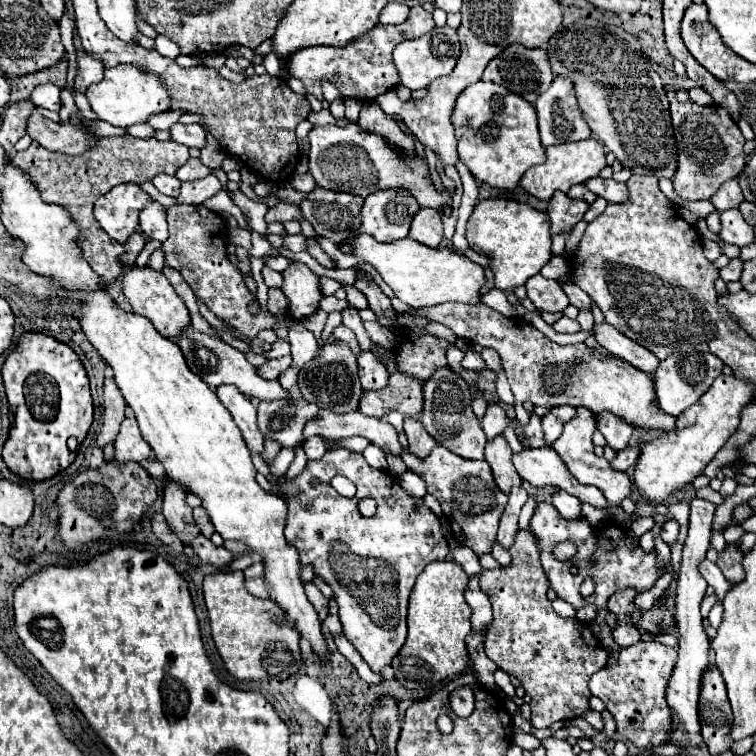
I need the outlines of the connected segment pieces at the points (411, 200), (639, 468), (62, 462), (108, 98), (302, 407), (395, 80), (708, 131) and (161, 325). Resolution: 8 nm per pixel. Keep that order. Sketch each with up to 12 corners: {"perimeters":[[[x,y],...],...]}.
{"perimeters":[[[407,189],[365,197],[361,227],[377,241],[403,239],[419,211]],[[717,377],[675,433],[643,445],[651,503],[691,483],[735,433],[753,385]],[[25,333],[3,365],[3,461],[27,481],[67,469],[93,423],[65,343]],[[133,65],[105,69],[85,95],[115,127],[169,109],[165,85]],[[295,401],[259,403],[257,427],[281,447],[297,447],[317,407]],[[411,7],[345,47],[307,47],[289,71],[319,101],[327,77],[343,97],[373,101],[399,85],[393,49],[435,27]],[[671,103],[675,193],[711,199],[743,171],[745,137],[719,105]],[[131,267],[123,295],[167,339],[191,323],[163,273]]]}

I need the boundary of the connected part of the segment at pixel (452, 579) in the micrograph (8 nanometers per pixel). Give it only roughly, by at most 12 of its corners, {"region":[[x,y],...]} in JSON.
{"region":[[429,563],[409,597],[409,635],[391,665],[425,693],[469,657],[469,575]]}

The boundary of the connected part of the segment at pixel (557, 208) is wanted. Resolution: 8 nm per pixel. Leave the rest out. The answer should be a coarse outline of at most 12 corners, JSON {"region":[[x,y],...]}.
{"region":[[557,191],[547,215],[551,233],[573,229],[587,201]]}

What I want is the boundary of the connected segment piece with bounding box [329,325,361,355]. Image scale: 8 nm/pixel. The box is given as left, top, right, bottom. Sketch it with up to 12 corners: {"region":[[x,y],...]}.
{"region":[[345,325],[333,331],[329,339],[341,339],[353,349],[355,355],[361,351],[357,337]]}

